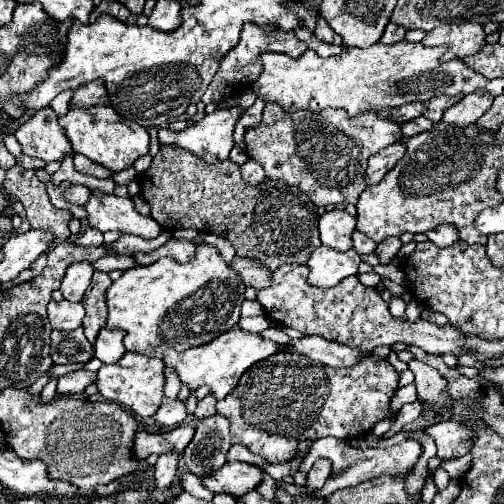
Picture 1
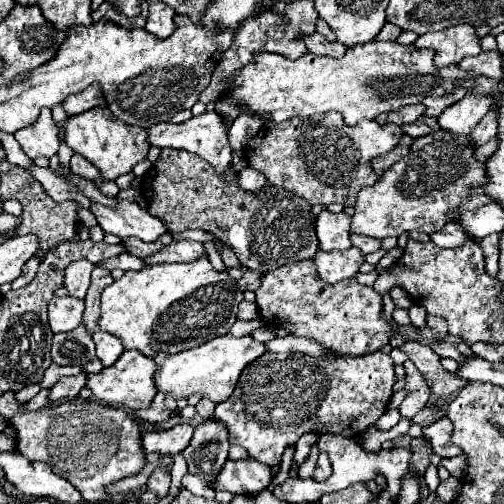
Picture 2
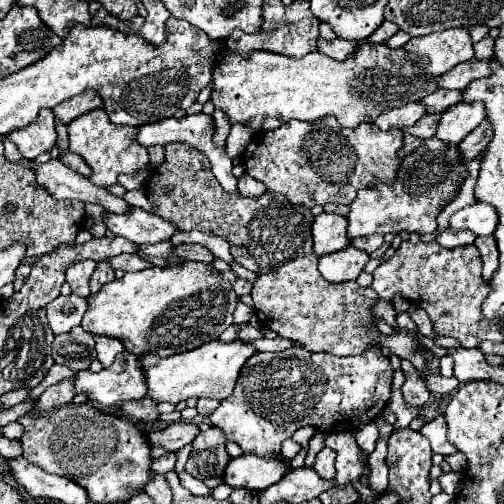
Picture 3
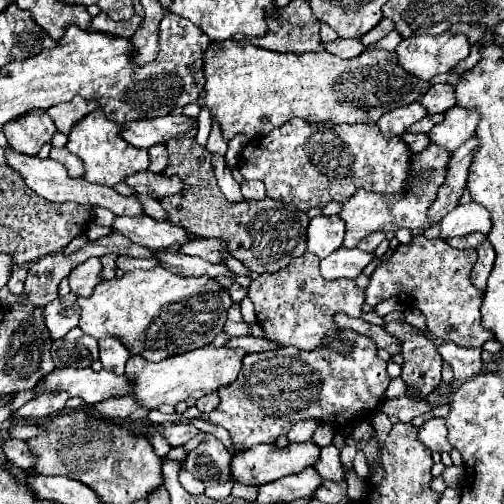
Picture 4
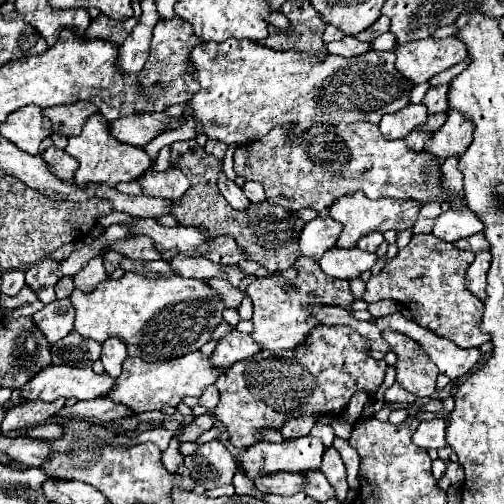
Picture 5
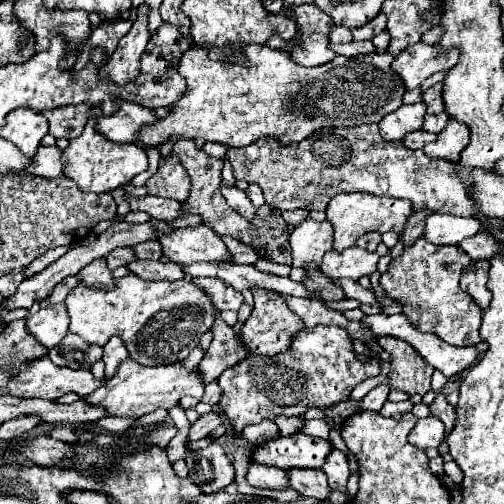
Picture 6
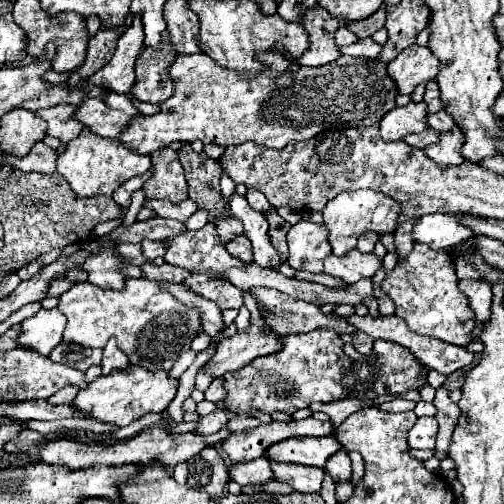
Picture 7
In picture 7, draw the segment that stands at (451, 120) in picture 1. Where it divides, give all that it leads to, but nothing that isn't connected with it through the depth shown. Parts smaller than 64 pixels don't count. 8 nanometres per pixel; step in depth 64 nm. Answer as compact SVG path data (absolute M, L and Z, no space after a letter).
M456 126L452 130L444 132L436 144L426 146L424 152L438 166L458 166L458 164L466 162L466 158L460 152L462 142L464 142L464 134Z

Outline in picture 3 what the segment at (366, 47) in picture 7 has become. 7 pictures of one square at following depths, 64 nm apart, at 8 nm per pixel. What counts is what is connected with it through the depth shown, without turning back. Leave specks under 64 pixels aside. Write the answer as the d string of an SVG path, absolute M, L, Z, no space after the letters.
M324 38L318 40L318 50L322 54L334 58L334 60L346 60L346 58L350 58L356 52L356 48L358 48L358 42L350 42L350 40L340 40L340 38L336 38L332 42L328 42Z

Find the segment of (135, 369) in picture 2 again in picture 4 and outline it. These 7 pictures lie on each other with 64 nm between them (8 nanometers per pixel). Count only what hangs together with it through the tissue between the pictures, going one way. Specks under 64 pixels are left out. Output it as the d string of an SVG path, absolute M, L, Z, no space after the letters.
M54 368L32 388L32 392L36 396L68 392L70 396L80 396L86 404L94 404L112 396L128 394L128 380L108 370L94 372L92 368Z

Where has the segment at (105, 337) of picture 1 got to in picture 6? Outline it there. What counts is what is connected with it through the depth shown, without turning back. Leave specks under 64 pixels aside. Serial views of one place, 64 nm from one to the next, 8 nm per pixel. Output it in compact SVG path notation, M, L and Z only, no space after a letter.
M112 336L104 346L104 356L102 356L106 364L106 376L108 376L108 370L116 370L126 358L128 358L128 350L124 348L122 340L118 336Z

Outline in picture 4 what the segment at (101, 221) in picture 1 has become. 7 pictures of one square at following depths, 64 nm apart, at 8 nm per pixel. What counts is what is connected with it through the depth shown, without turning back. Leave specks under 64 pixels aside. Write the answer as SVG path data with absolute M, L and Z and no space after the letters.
M116 216L112 224L120 234L128 236L132 242L144 244L152 250L166 250L172 244L186 244L190 242L190 232L182 226L176 226L172 222L158 222L150 216Z

